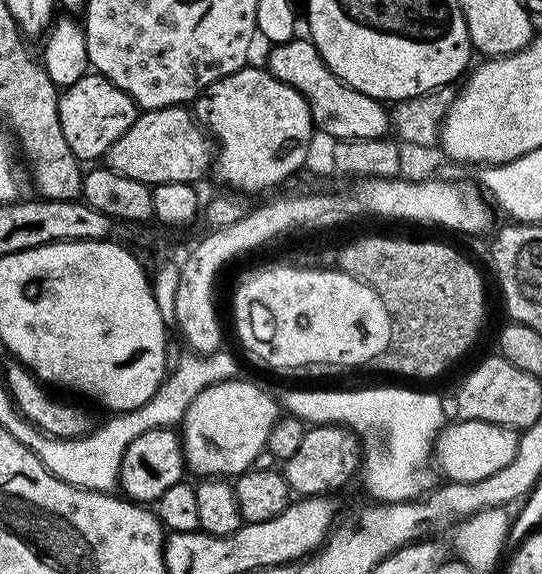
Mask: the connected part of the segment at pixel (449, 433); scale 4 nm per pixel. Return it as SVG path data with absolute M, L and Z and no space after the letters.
M457 419L456 424L449 423L436 438L434 457L440 463L449 481L458 484L473 484L482 478L490 478L502 466L506 466L514 457L520 445L519 435L513 429L501 424L491 424L481 420Z

